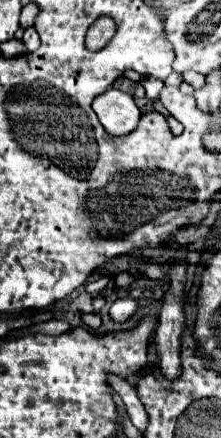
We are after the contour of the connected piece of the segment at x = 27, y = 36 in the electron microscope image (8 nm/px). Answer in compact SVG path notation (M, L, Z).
M28 27L28 29L24 31L22 41L24 41L24 45L26 45L26 53L32 53L32 51L36 51L36 49L40 47L40 37L38 37L38 33L36 33L34 27Z

